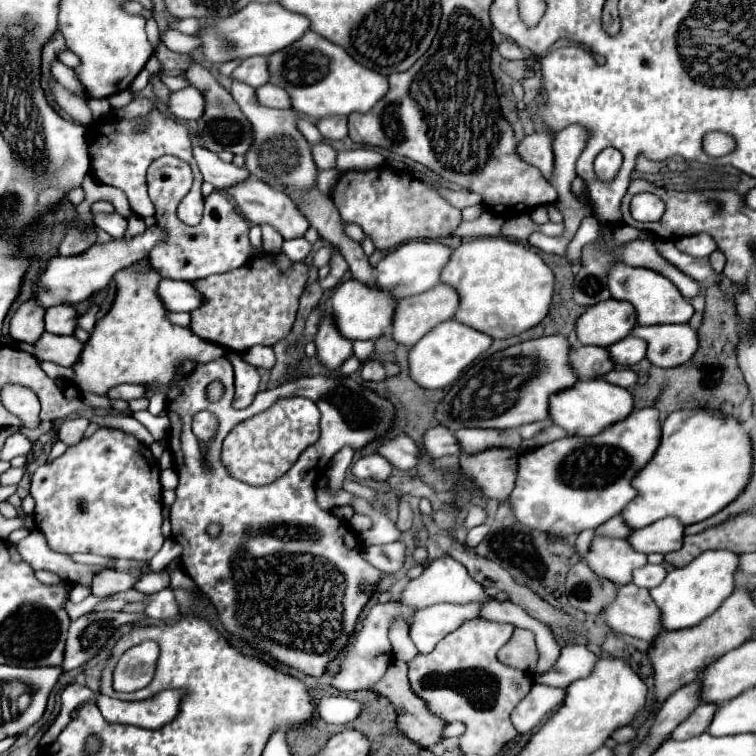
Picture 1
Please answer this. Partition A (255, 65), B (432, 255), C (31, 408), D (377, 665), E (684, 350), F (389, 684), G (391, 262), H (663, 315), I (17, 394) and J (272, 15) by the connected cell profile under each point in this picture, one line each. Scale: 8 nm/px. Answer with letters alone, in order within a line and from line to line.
A
B G
C I
D
E
F
H
J

